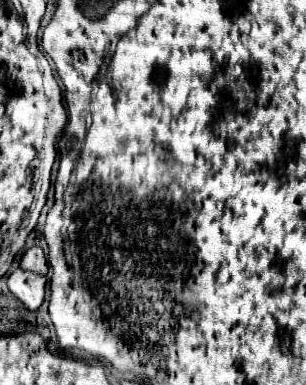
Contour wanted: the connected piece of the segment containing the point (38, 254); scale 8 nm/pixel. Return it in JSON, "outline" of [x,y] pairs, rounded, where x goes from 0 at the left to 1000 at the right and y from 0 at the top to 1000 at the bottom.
{"outline":[[[121,636],[82,652],[82,662],[69,668],[69,683],[62,683],[62,694],[69,694],[69,699],[82,699],[82,704],[141,709],[141,714],[154,714],[154,704],[160,704],[154,668],[147,668],[141,647],[134,647],[134,642],[121,642]]]}

